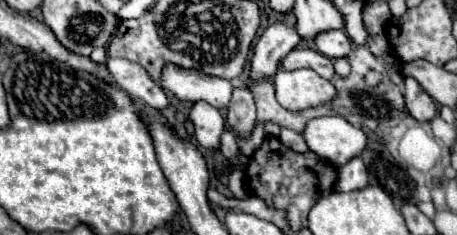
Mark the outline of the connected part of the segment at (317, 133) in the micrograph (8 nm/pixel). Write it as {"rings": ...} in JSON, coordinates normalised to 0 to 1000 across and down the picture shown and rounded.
{"rings":[[[709,494],[678,511],[665,545],[665,587],[683,647],[735,715],[792,655],[805,621],[801,570],[748,494]]]}

